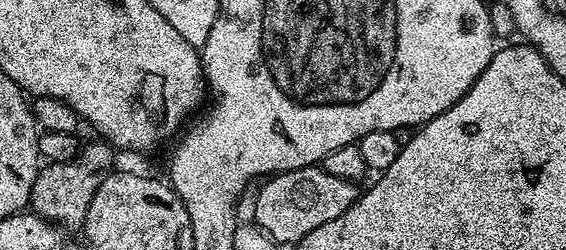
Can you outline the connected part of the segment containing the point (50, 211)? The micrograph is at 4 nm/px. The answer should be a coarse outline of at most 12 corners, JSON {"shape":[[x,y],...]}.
{"shape":[[85,143],[70,162],[36,173],[31,211],[83,229],[114,149]]}

